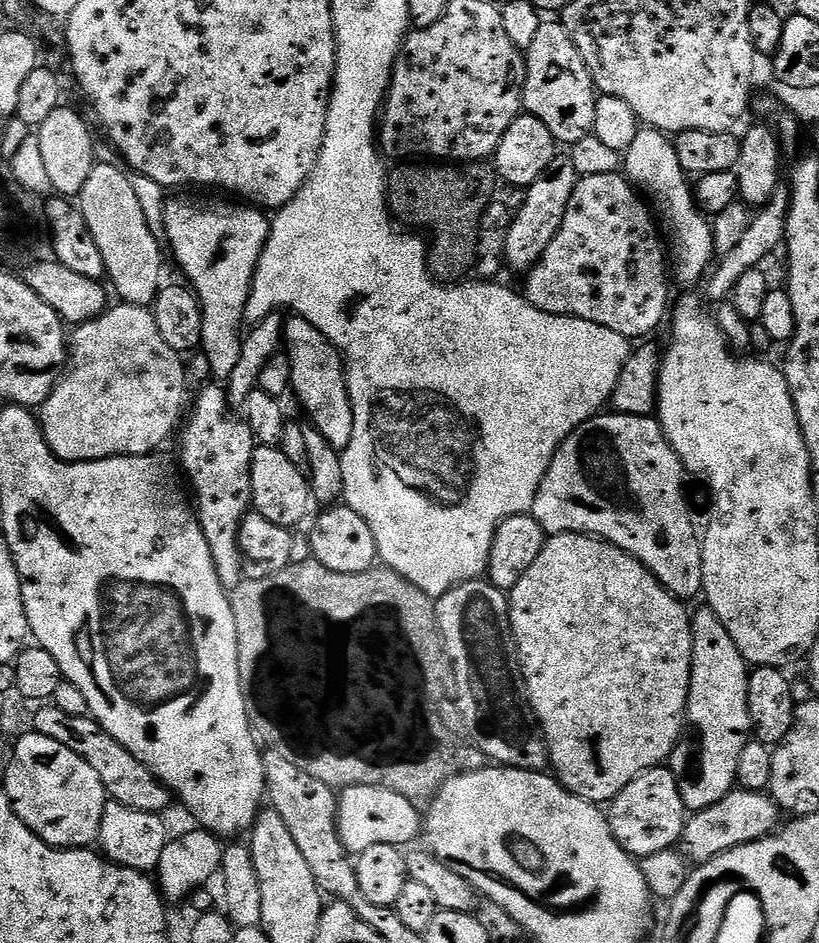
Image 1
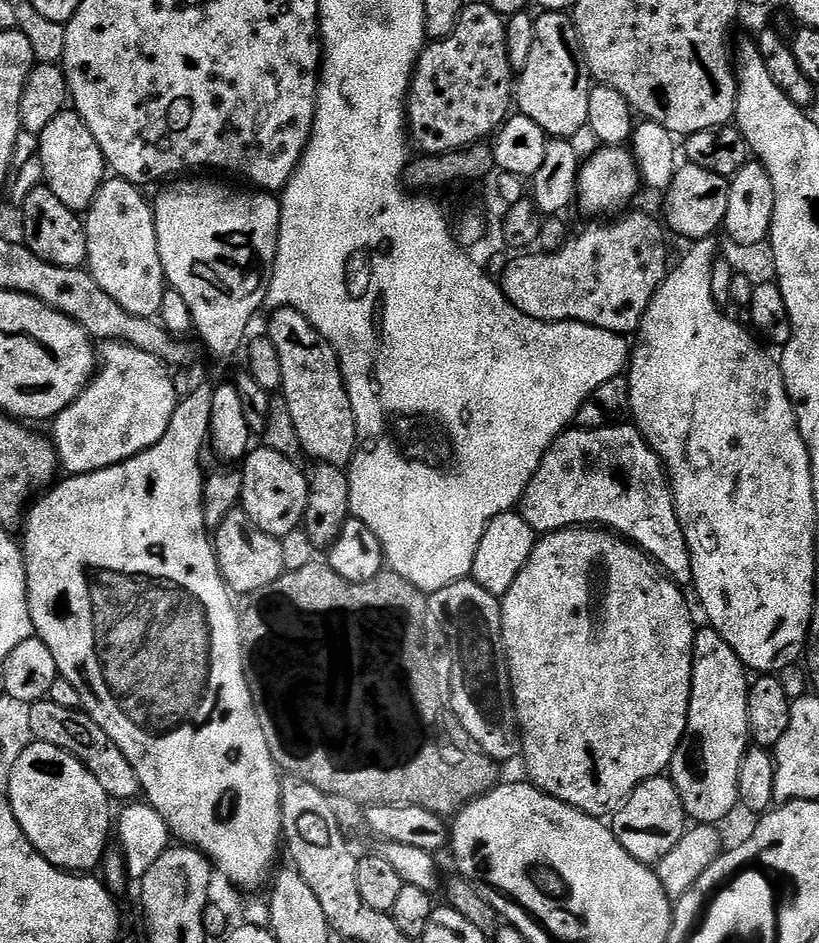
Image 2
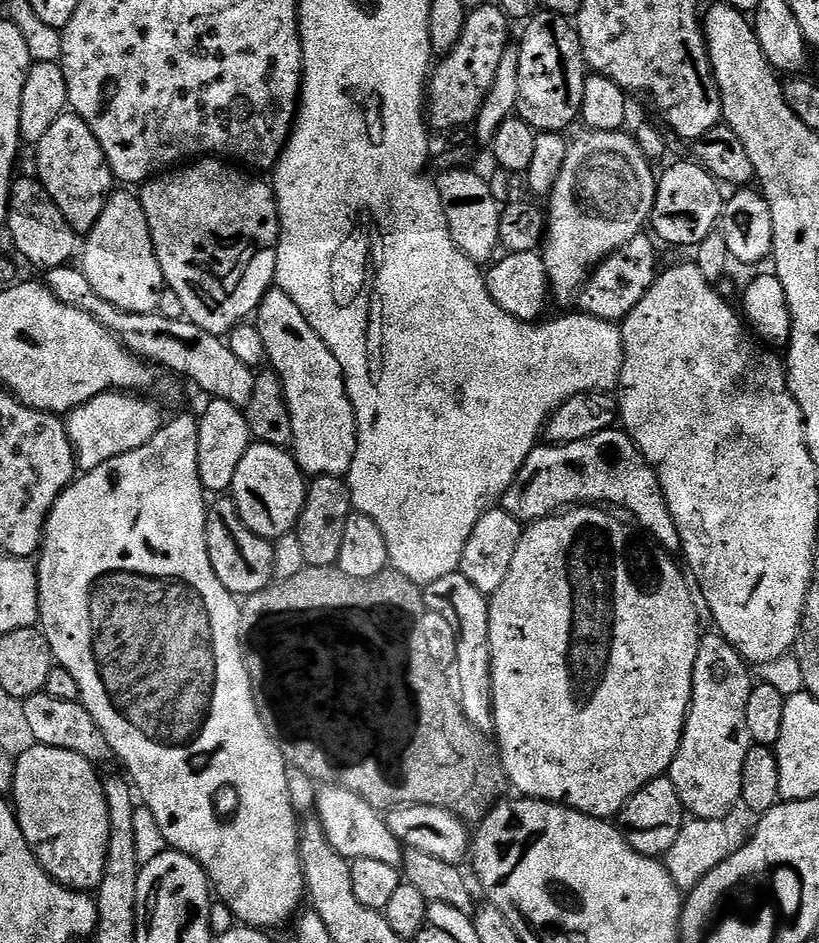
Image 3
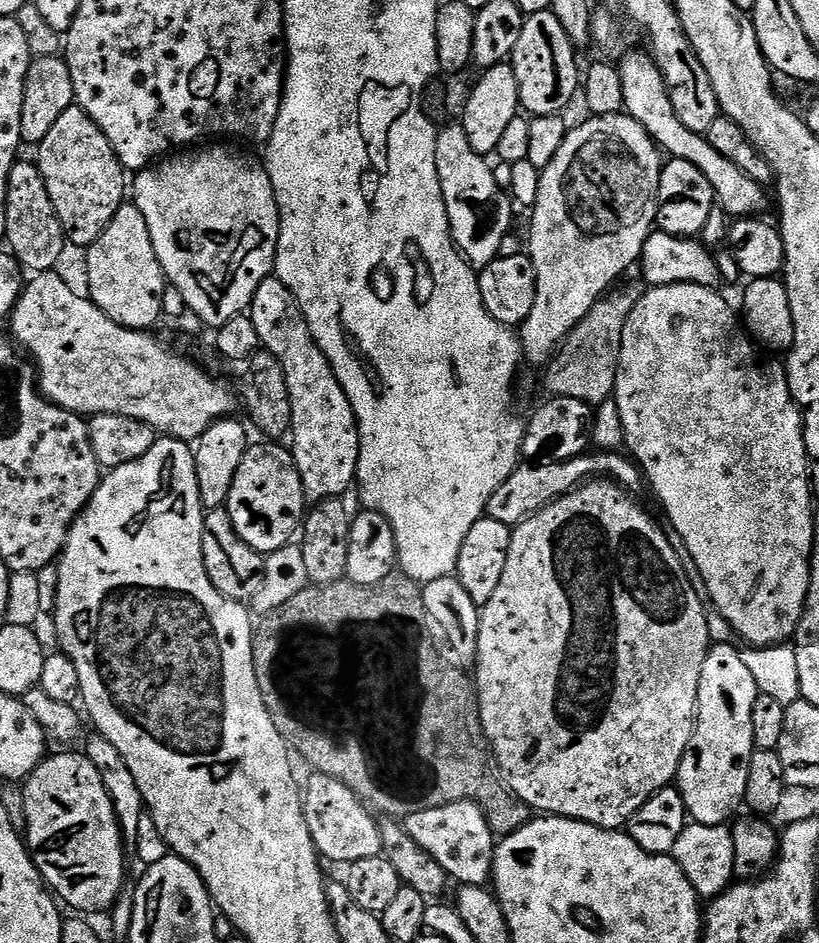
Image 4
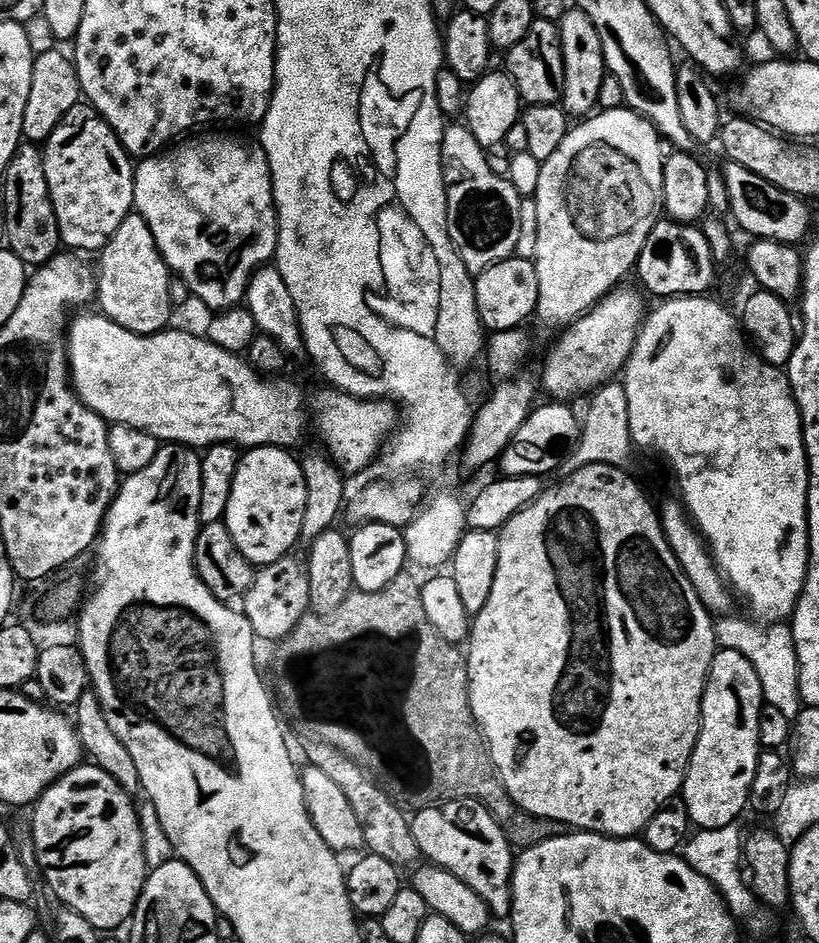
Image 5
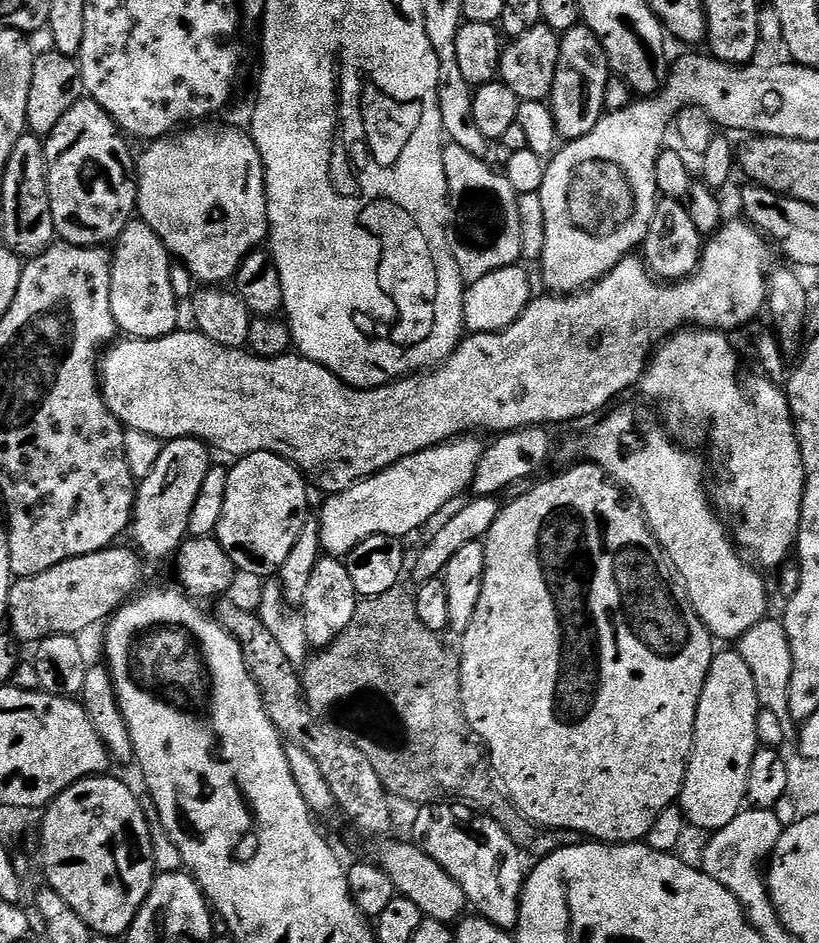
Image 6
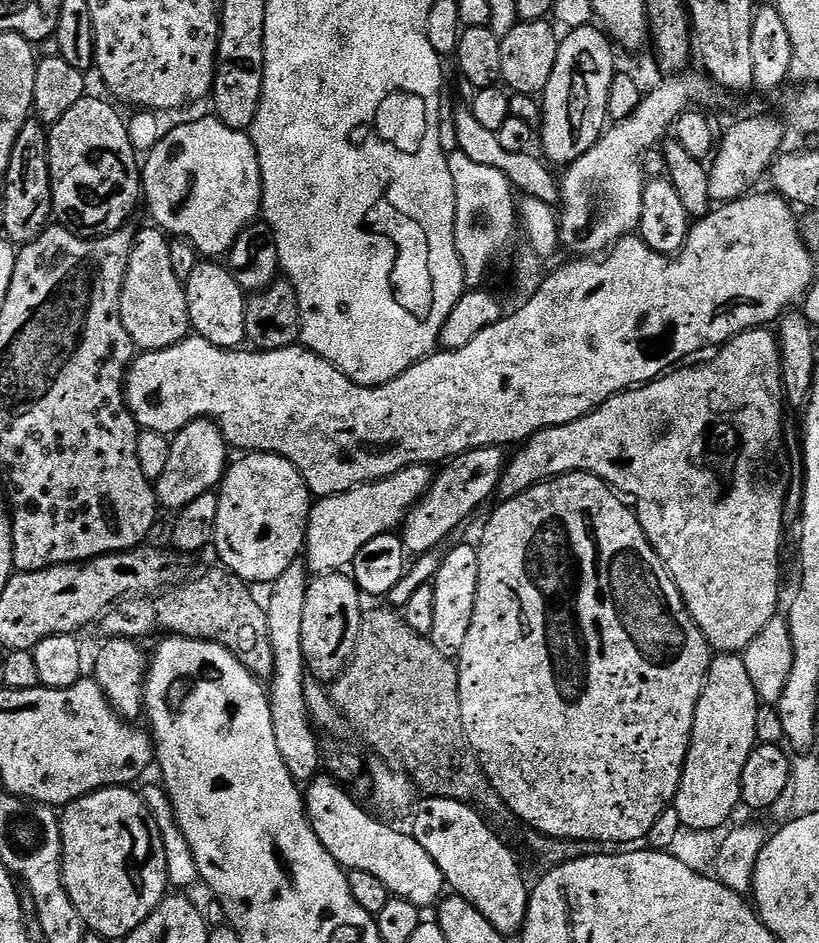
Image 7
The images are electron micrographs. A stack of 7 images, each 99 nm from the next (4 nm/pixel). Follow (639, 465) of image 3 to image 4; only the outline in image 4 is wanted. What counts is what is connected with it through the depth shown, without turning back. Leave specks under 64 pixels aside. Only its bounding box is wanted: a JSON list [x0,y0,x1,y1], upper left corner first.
[486,452,642,526]

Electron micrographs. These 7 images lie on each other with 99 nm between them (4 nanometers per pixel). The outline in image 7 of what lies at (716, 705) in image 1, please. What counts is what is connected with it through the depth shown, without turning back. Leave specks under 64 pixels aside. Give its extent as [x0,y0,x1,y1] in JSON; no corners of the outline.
[674,654,761,831]

